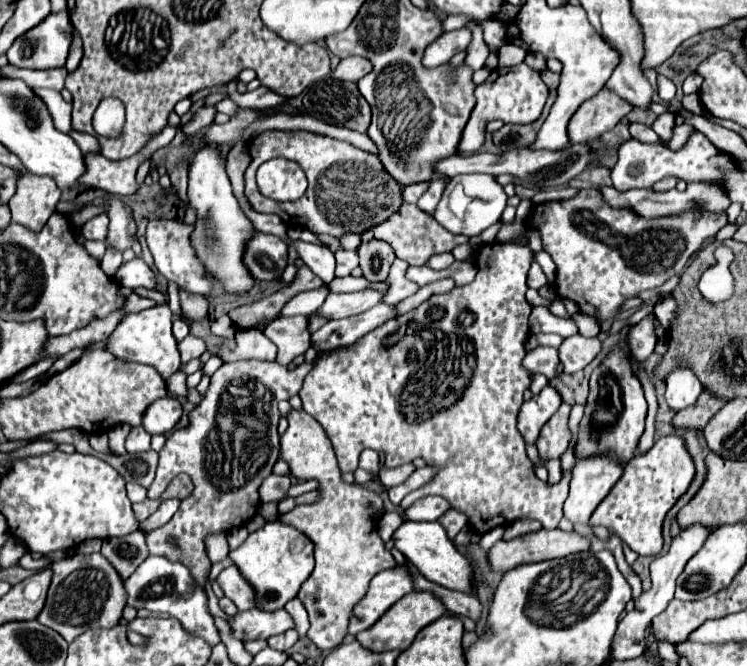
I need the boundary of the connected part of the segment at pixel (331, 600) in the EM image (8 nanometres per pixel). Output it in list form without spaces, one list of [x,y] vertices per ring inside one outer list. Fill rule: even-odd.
[[[291,409],[287,421],[289,427],[281,437],[281,457],[289,463],[291,475],[305,481],[315,479],[319,483],[319,499],[307,505],[297,505],[279,519],[297,527],[315,543],[315,569],[301,585],[297,597],[309,613],[311,627],[307,637],[319,649],[335,649],[343,643],[353,607],[365,597],[369,581],[379,571],[395,567],[397,561],[391,551],[385,549],[377,531],[377,515],[385,513],[381,495],[363,485],[349,485],[341,479],[333,447],[329,447],[325,431],[321,431],[321,425],[311,415],[303,409]]]

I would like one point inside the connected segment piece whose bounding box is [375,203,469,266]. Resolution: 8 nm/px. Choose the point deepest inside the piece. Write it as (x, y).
(415, 238)

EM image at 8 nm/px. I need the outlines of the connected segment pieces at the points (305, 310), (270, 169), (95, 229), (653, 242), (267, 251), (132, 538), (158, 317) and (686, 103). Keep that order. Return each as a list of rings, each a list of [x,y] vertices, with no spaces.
[[[319,287],[319,289],[311,289],[311,291],[303,291],[297,293],[295,297],[291,297],[279,315],[311,315],[315,313],[315,307],[321,305],[325,301],[325,297],[329,295],[329,287]]]
[[[271,159],[257,169],[259,191],[275,201],[295,201],[307,189],[303,169],[289,159]]]
[[[99,215],[99,217],[93,217],[91,221],[87,221],[83,225],[81,233],[83,233],[85,239],[105,241],[105,237],[107,237],[107,225],[109,225],[109,217],[107,215]]]
[[[581,189],[575,197],[563,201],[549,201],[539,203],[529,213],[529,225],[539,231],[543,249],[551,255],[557,265],[557,279],[555,279],[555,293],[559,297],[573,299],[579,309],[587,315],[605,321],[615,317],[621,303],[629,297],[637,297],[639,291],[657,289],[673,275],[679,275],[691,255],[727,223],[727,213],[713,213],[701,207],[687,209],[681,215],[667,215],[645,219],[637,215],[633,209],[615,209],[607,201],[603,201],[601,191],[597,189]]]
[[[259,233],[245,249],[245,265],[259,281],[279,281],[287,267],[287,243],[281,237]]]
[[[135,531],[117,539],[105,539],[99,551],[121,575],[121,579],[129,579],[135,569],[149,557],[149,549],[143,533]]]
[[[155,305],[155,307],[145,309],[141,313],[127,315],[117,325],[117,329],[111,333],[107,351],[117,355],[119,359],[129,359],[135,363],[151,365],[166,381],[179,369],[181,364],[177,341],[172,333],[172,323],[173,313],[169,309],[169,305]]]
[[[697,93],[683,97],[681,105],[683,105],[683,109],[687,109],[687,111],[691,111],[695,115],[705,115],[705,107],[703,107],[703,103],[701,103],[701,99],[699,99]]]

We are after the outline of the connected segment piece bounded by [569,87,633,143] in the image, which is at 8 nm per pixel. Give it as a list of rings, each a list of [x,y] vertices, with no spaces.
[[[603,87],[595,97],[587,99],[569,121],[571,143],[585,143],[613,129],[633,107],[615,91]]]

